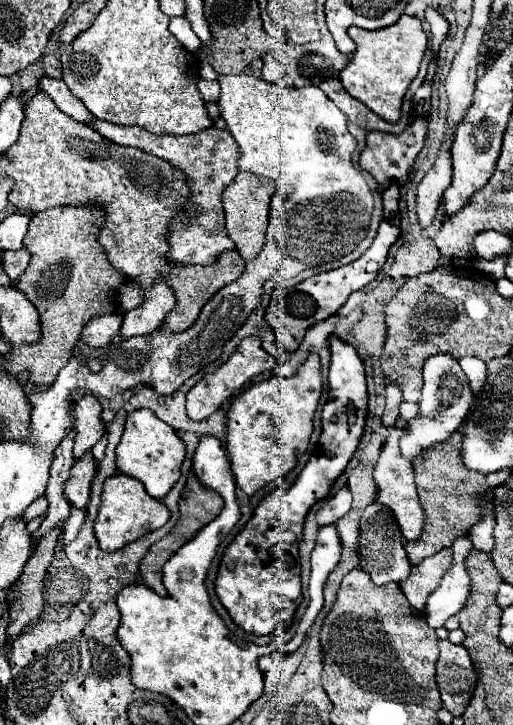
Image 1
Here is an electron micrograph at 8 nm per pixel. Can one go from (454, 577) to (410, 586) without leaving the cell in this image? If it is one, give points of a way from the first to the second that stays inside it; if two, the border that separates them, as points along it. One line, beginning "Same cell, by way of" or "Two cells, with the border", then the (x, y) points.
Two cells, with the border (423, 612), (430, 593), (440, 584), (445, 570), (452, 566), (453, 553), (451, 548)

